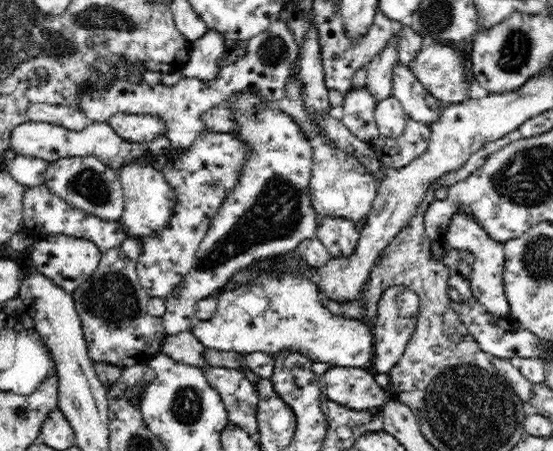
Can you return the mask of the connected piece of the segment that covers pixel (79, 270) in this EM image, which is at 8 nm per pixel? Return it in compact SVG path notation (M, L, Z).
M44 235L39 241L31 245L31 261L45 277L51 277L61 289L73 293L97 269L102 251L84 237L71 237L70 235Z

